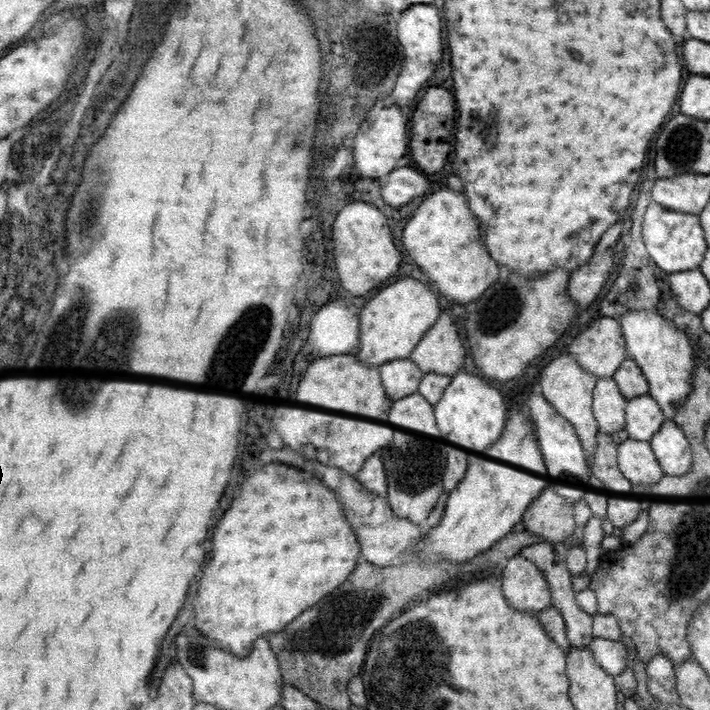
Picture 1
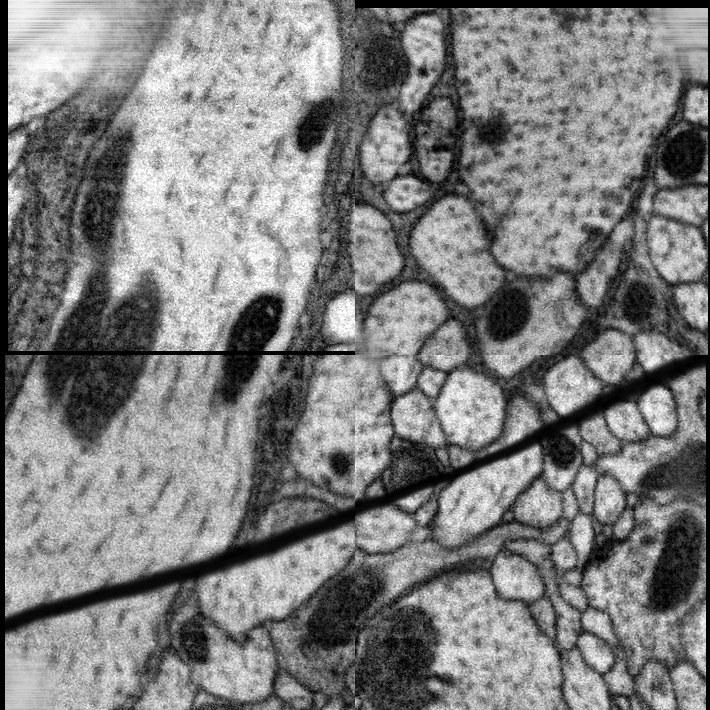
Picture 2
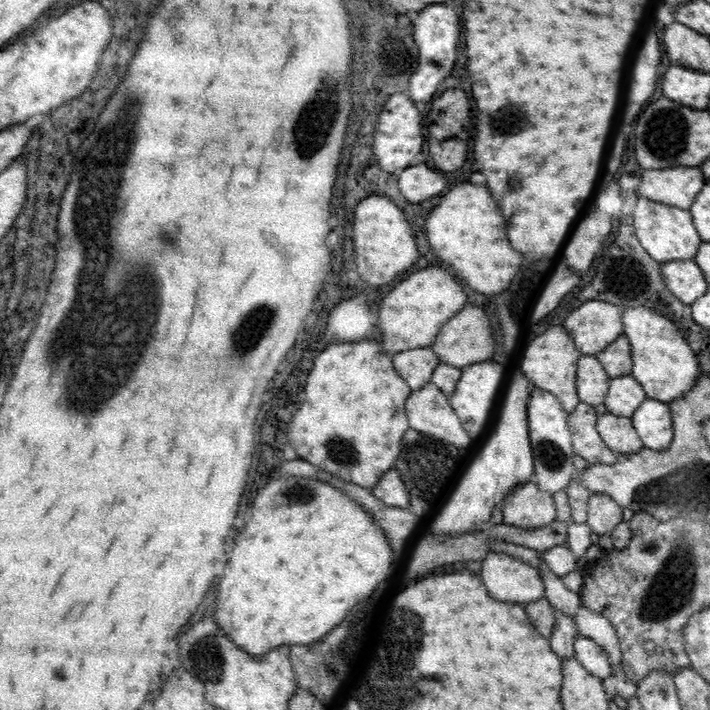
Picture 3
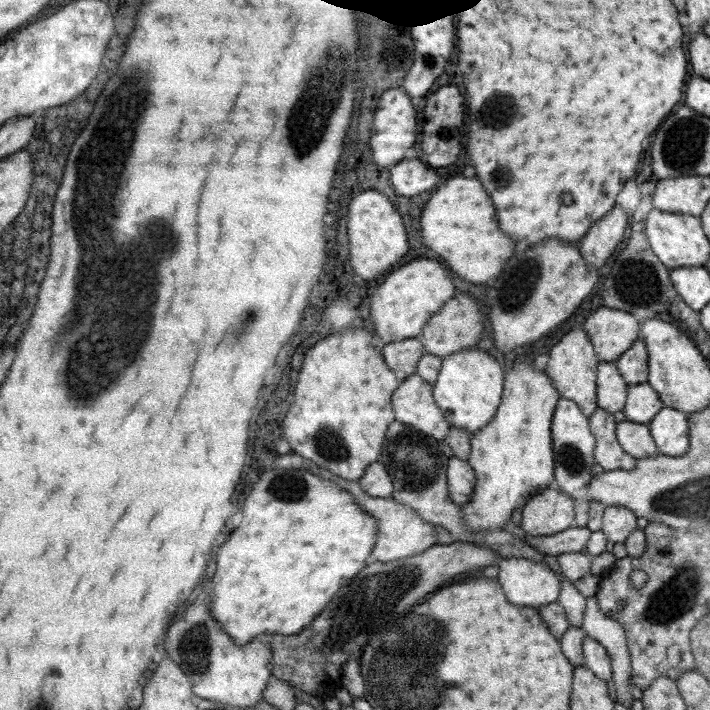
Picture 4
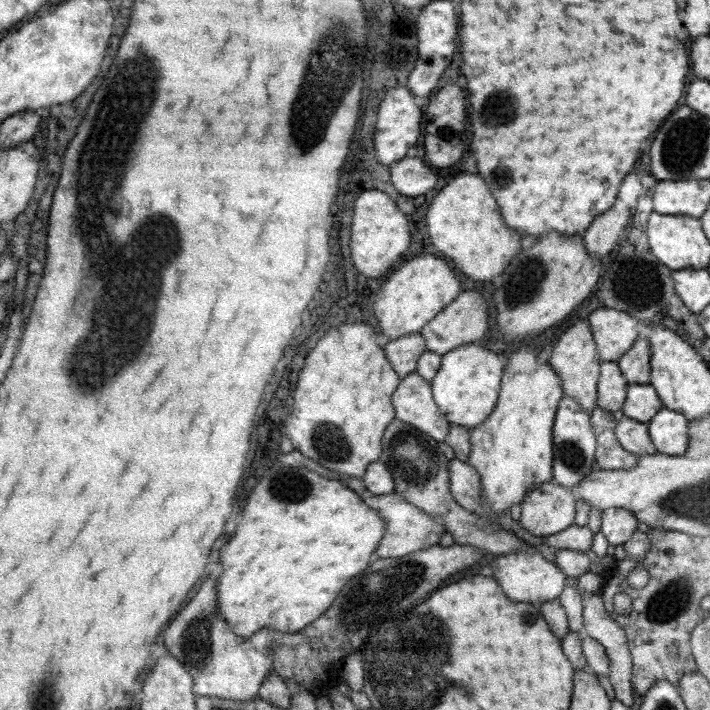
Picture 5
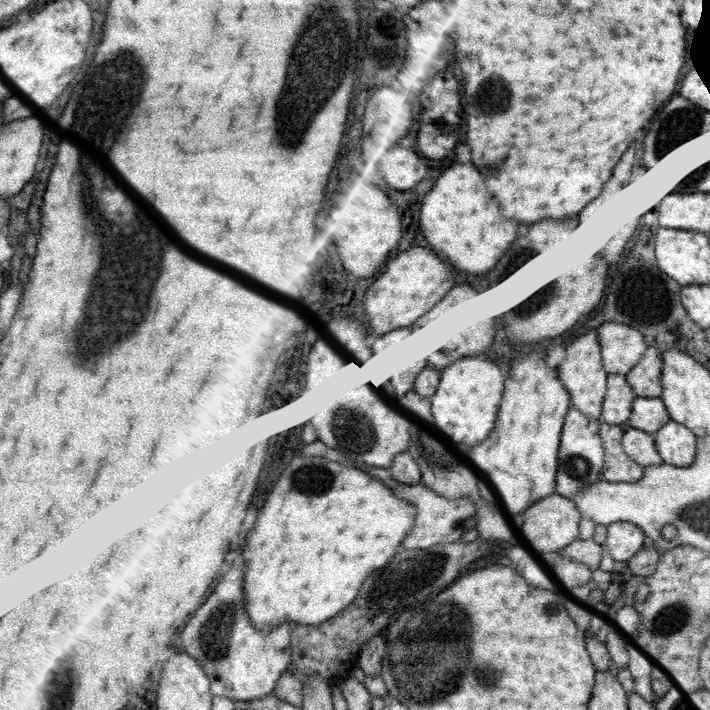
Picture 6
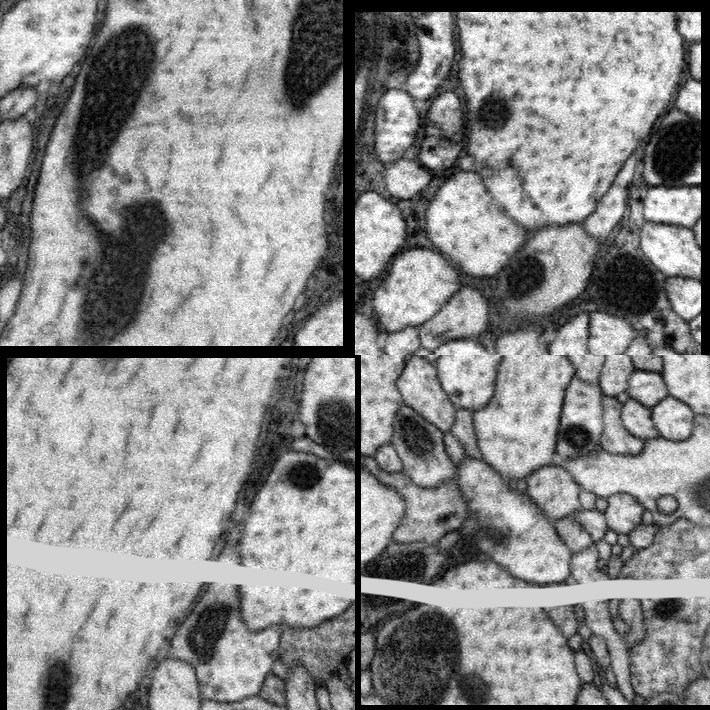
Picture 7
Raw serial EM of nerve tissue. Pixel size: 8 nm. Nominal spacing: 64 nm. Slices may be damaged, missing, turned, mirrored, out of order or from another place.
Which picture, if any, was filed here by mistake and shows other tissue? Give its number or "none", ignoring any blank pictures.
none

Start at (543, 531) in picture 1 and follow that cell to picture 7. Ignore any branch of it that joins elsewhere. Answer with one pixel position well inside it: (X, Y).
(558, 493)

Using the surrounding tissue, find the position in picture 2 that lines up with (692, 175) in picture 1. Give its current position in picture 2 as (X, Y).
(693, 182)

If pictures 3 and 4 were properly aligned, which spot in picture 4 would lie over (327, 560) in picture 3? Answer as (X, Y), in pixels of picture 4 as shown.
(310, 552)

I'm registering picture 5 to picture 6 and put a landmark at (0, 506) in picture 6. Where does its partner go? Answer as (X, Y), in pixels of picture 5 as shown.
(10, 518)

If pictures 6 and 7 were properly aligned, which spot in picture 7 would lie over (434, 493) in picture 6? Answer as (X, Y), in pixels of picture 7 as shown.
(416, 488)

